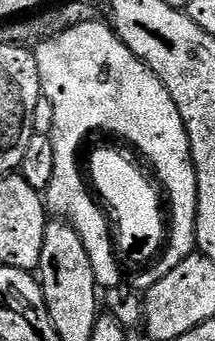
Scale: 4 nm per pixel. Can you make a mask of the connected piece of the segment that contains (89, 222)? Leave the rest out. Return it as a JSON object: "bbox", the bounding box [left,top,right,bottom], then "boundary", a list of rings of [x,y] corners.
{"bbox":[35,21,198,288],"boundary":[[[93,21],[74,25],[58,37],[50,37],[35,48],[38,65],[40,89],[48,87],[43,98],[49,99],[54,109],[52,126],[52,144],[54,145],[54,177],[46,192],[46,203],[56,210],[59,218],[66,220],[82,237],[86,253],[90,253],[90,265],[94,265],[94,277],[101,288],[116,287],[116,267],[108,250],[108,237],[105,235],[104,221],[88,203],[80,179],[76,179],[76,163],[73,163],[73,151],[76,151],[77,139],[90,127],[116,127],[124,131],[128,139],[136,139],[160,167],[164,183],[172,187],[172,200],[175,210],[175,236],[171,252],[162,267],[157,267],[143,283],[151,287],[174,265],[178,265],[187,255],[197,250],[196,218],[198,217],[198,181],[192,160],[190,141],[182,113],[170,97],[166,85],[154,72],[135,55],[112,30],[107,22]]]}

